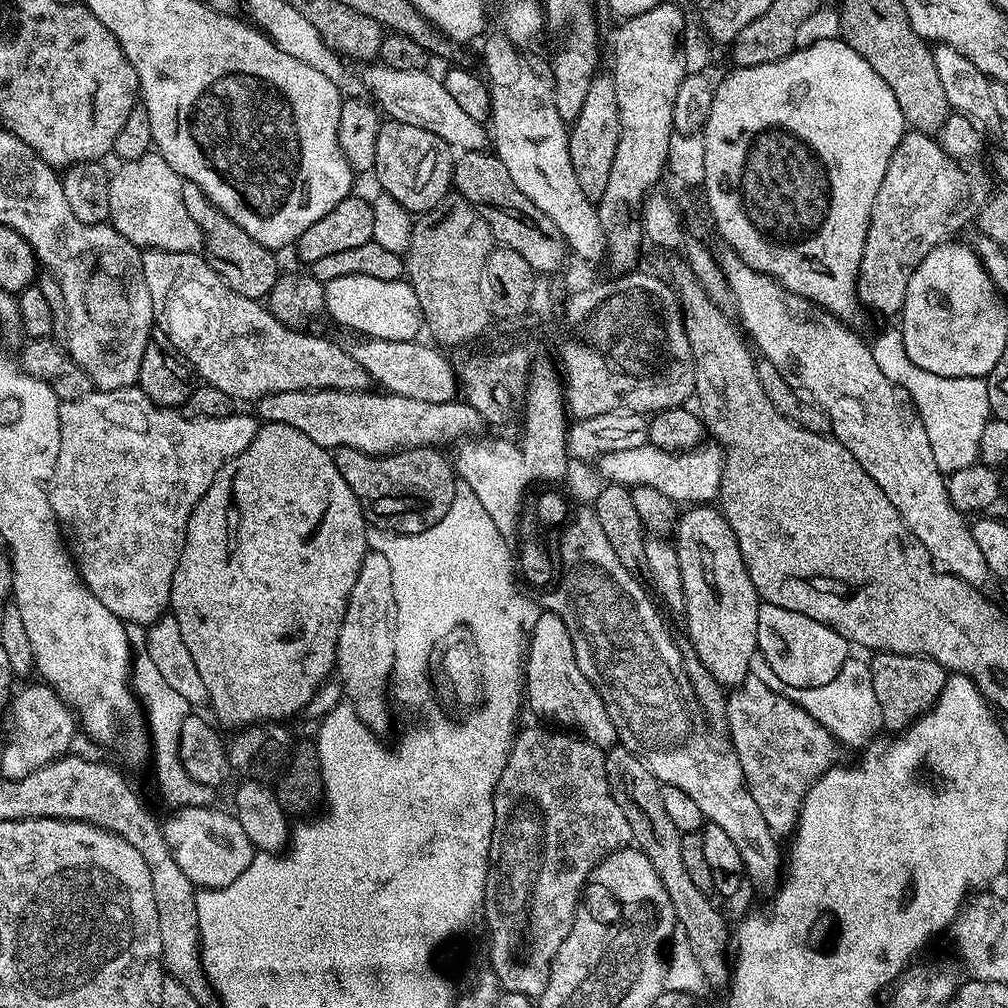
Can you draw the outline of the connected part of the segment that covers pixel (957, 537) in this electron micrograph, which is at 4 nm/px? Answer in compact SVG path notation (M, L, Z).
M724 250L718 259L728 283L728 296L736 299L739 323L755 351L809 392L807 395L832 423L831 435L854 454L862 470L894 502L894 510L902 514L902 522L926 546L936 569L962 578L975 588L987 589L992 571L982 558L982 550L978 550L978 542L974 542L965 513L950 502L948 481L934 462L926 426L922 426L907 390L878 370L871 343L833 312L786 290L772 276L746 266L738 253Z

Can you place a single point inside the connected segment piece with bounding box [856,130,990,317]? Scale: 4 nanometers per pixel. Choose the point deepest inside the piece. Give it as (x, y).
(927, 196)

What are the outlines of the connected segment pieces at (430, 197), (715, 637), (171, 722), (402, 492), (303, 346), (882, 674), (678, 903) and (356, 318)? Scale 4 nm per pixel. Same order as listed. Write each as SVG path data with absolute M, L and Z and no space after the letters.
M385 119L378 130L374 158L374 177L381 184L379 187L411 214L423 214L437 208L450 195L454 149L438 138L438 134L422 130L422 126Z
M692 506L689 512L681 511L674 525L674 543L678 554L678 566L682 566L682 590L684 591L683 619L688 619L688 636L692 639L691 651L710 670L719 684L735 686L749 676L752 660L758 655L758 610L760 595L750 582L750 574L742 562L738 550L738 538L730 530L723 512L716 506Z
M139 651L132 663L132 675L130 686L141 704L143 713L146 712L154 760L156 766L156 780L163 800L174 806L175 809L182 808L204 808L213 805L217 800L217 789L211 784L199 783L196 779L190 778L188 771L180 760L180 742L182 724L190 715L192 705L186 702L186 698L168 685L166 678L159 673L158 666L151 661L147 651Z
M439 447L406 448L388 455L338 448L334 455L342 478L346 478L358 498L365 521L388 534L413 536L432 528L450 510L450 502L454 502L458 477L453 461L442 453Z
M149 248L141 251L140 261L142 274L146 278L146 290L150 290L155 327L166 334L166 338L170 338L170 342L203 383L218 386L218 390L230 394L233 402L256 402L262 396L278 394L280 391L328 389L363 392L369 387L370 379L366 370L350 356L345 347L336 345L324 336L299 332L299 327L281 322L261 301L238 294L213 270L211 263L200 252L167 252Z
M878 652L870 660L870 678L874 682L874 695L878 697L878 706L882 706L882 718L884 728L889 733L899 734L916 721L919 716L929 712L936 704L936 700L942 694L949 678L948 669L934 662L929 656L907 656L906 654L894 654L893 652Z
M623 746L607 749L604 765L614 802L618 802L622 814L626 814L626 822L630 822L635 847L650 858L650 866L658 870L658 878L662 878L662 886L666 886L666 894L670 894L676 923L682 932L684 928L683 939L693 950L695 964L702 970L709 985L712 983L714 987L723 989L730 980L730 924L728 928L719 910L708 901L711 900L709 893L698 890L690 874L686 874L686 865L682 862L682 833L676 829L674 822L670 822L662 806L660 781L629 748Z
M346 275L325 281L325 313L338 324L369 339L415 341L423 329L421 304L405 279L384 280L370 275Z

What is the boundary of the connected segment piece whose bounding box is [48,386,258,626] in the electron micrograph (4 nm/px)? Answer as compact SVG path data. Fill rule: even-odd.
M139 386L131 388L119 388L102 392L94 390L86 394L86 398L74 398L66 400L60 406L60 441L58 442L58 462L54 466L54 474L50 481L48 497L52 503L52 509L56 520L60 523L60 530L64 537L65 545L71 555L73 564L80 572L80 577L85 586L125 625L141 624L147 626L153 624L159 616L169 611L172 602L172 583L174 582L174 570L180 561L180 555L184 549L184 535L188 529L188 519L194 510L194 506L204 497L206 490L210 490L210 482L222 470L222 466L230 458L242 454L250 442L254 442L254 434L258 427L255 415L239 416L233 414L226 418L189 418L183 411L174 408L158 406Z

